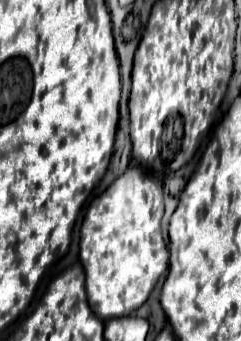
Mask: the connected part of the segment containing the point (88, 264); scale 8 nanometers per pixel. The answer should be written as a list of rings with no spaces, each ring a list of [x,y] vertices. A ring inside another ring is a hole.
[[[131,166],[123,176],[119,176],[99,198],[95,198],[85,212],[81,224],[81,264],[87,274],[87,300],[91,310],[101,320],[111,320],[119,316],[129,316],[149,298],[159,276],[169,266],[169,250],[161,236],[163,218],[163,184],[155,180],[145,170]]]

